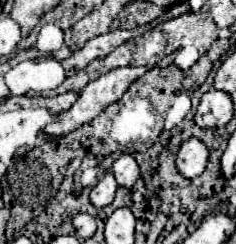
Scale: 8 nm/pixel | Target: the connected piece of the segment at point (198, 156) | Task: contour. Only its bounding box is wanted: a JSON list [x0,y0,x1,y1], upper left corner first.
[175,137,209,179]

